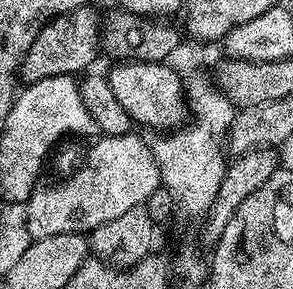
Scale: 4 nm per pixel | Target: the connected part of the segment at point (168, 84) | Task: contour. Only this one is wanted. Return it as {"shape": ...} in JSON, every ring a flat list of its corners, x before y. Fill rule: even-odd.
{"shape":[[121,60,114,66,117,67,107,74,111,90,137,126,154,126,154,131,169,132,186,121,187,99,183,78,169,64]]}

